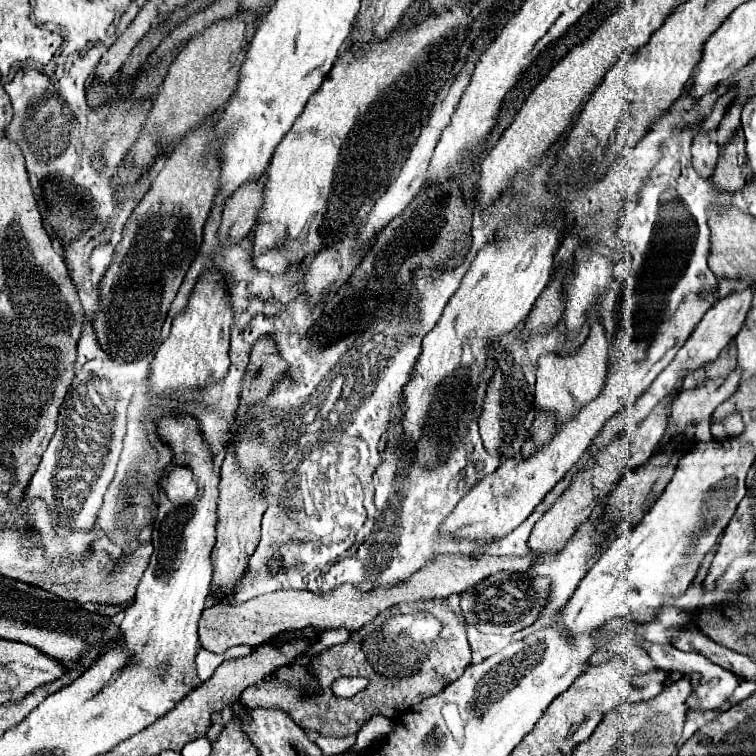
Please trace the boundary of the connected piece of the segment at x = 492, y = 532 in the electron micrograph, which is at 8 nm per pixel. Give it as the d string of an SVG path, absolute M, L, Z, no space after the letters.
M720 293L686 295L682 299L682 303L678 305L678 309L674 311L674 315L668 321L660 323L650 347L646 349L644 361L636 361L632 365L630 363L622 365L622 361L618 361L618 363L610 365L608 373L606 373L604 389L600 391L600 395L596 399L586 403L572 419L560 423L554 437L546 445L538 447L532 453L532 457L510 459L510 461L504 459L502 465L494 473L486 475L486 479L482 479L458 503L458 507L444 521L440 531L448 537L472 539L472 541L484 543L488 539L496 539L500 535L510 533L514 527L518 527L522 521L526 521L528 515L534 511L534 507L546 497L546 493L582 459L588 445L602 429L604 421L610 419L612 415L616 415L616 411L620 411L622 407L632 405L640 397L640 393L644 393L648 389L648 385L660 375L660 371L664 371L664 367L668 367L668 363L678 353L678 349L692 335L694 327L700 323L704 313L708 309L712 309L718 299L720 299Z

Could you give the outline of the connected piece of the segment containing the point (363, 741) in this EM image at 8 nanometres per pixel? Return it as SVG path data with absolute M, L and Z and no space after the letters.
M374 715L374 717L358 731L358 741L356 741L356 747L352 747L352 753L372 747L374 743L382 741L384 737L388 737L392 731L394 731L394 721L392 721L392 719L388 719L388 717L384 717L384 715Z

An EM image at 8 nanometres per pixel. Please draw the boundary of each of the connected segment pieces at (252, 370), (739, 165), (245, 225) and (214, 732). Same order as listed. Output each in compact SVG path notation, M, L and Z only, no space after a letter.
M268 337L258 339L250 351L250 361L244 371L240 407L236 415L238 425L242 425L242 421L246 419L248 409L254 403L264 401L274 389L274 385L284 379L286 373L288 373L288 363L280 359L276 343Z
M738 129L730 137L730 141L720 149L720 157L712 181L726 191L736 191L744 185L748 175L750 175L750 167L744 149L744 133Z
M254 181L244 183L236 191L236 195L232 195L224 203L220 225L220 241L224 245L232 245L252 231L262 201L264 201L264 185L260 185L260 181Z
M212 713L212 719L210 719L210 727L208 727L208 739L210 741L216 741L218 735L222 733L224 729L224 719L222 719L222 713Z

